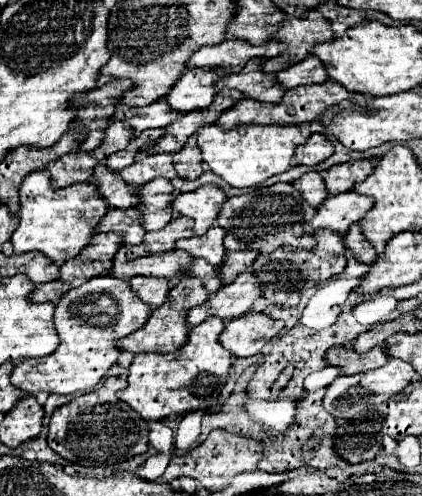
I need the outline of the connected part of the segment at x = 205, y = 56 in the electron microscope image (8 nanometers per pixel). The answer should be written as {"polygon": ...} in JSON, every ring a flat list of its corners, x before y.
{"polygon":[[227,39,219,45,201,47,191,59,189,67,225,69,225,73,239,73,253,57,277,57,287,45,281,41,267,41,263,45,251,45,243,39]]}

